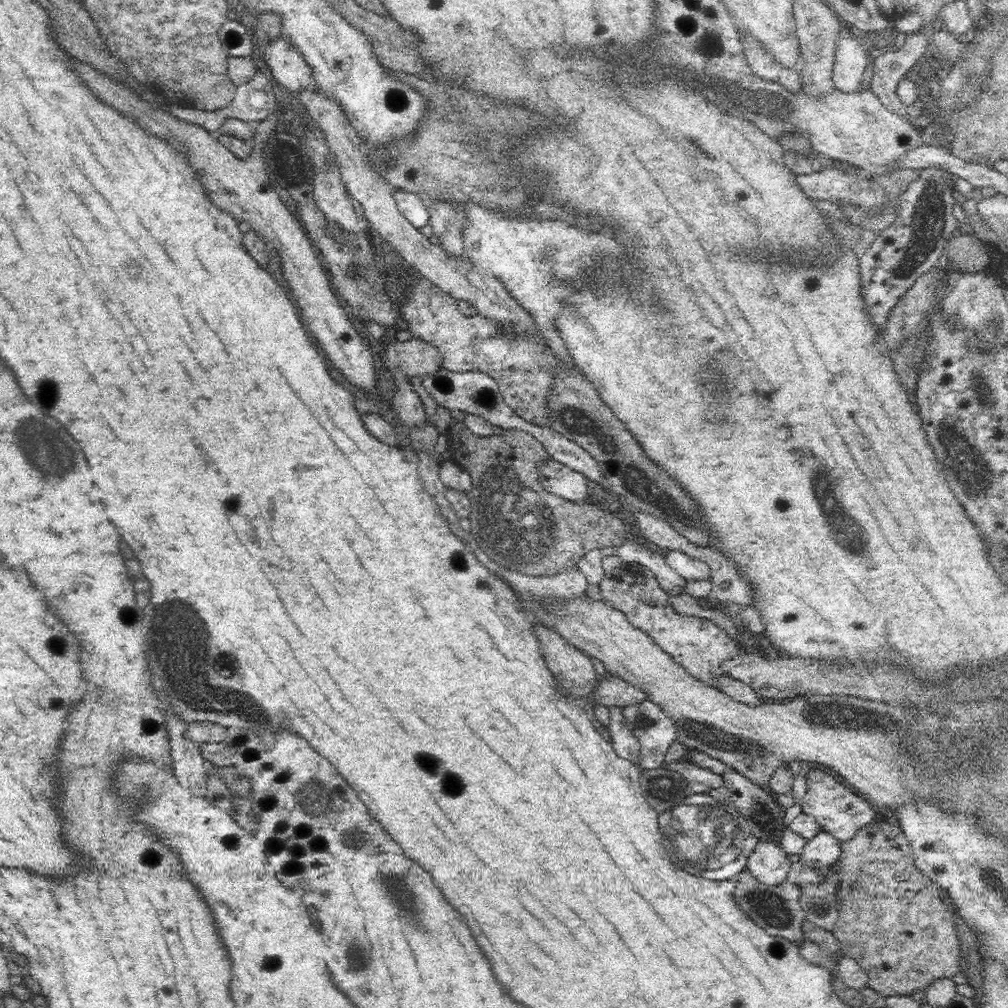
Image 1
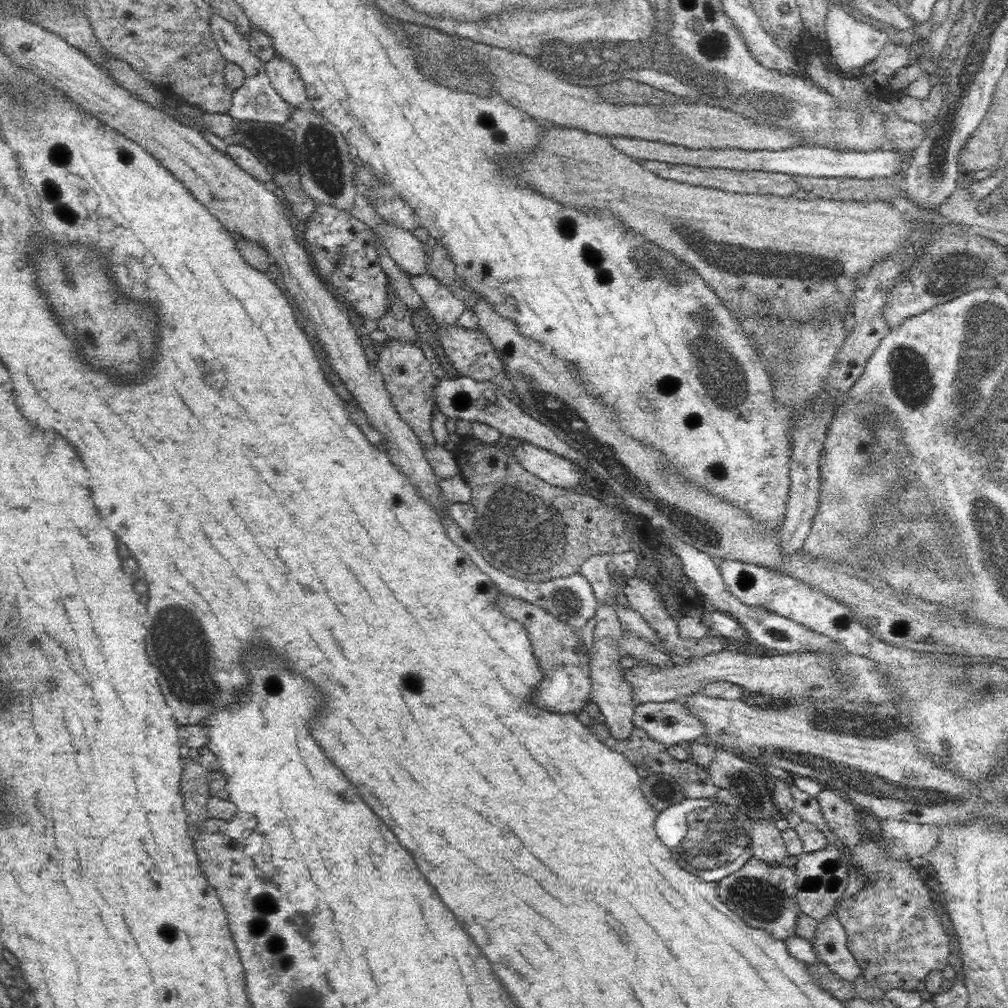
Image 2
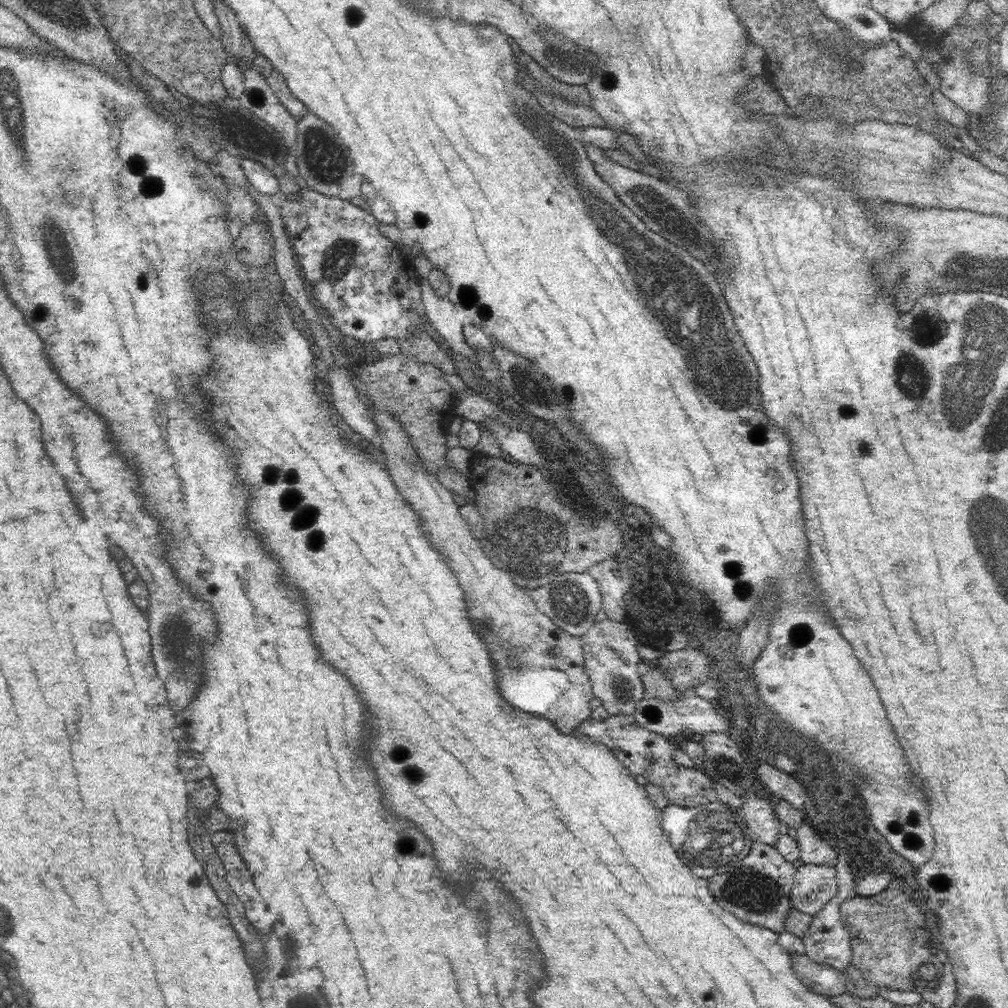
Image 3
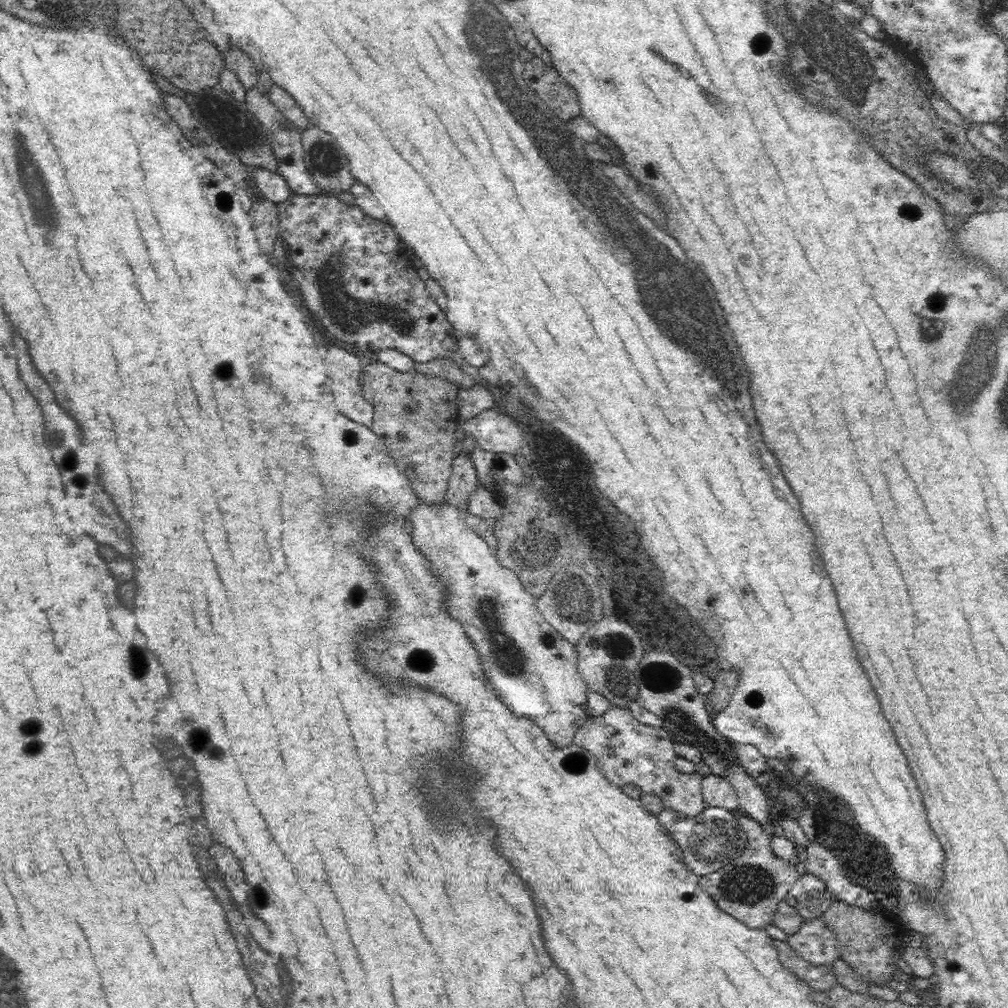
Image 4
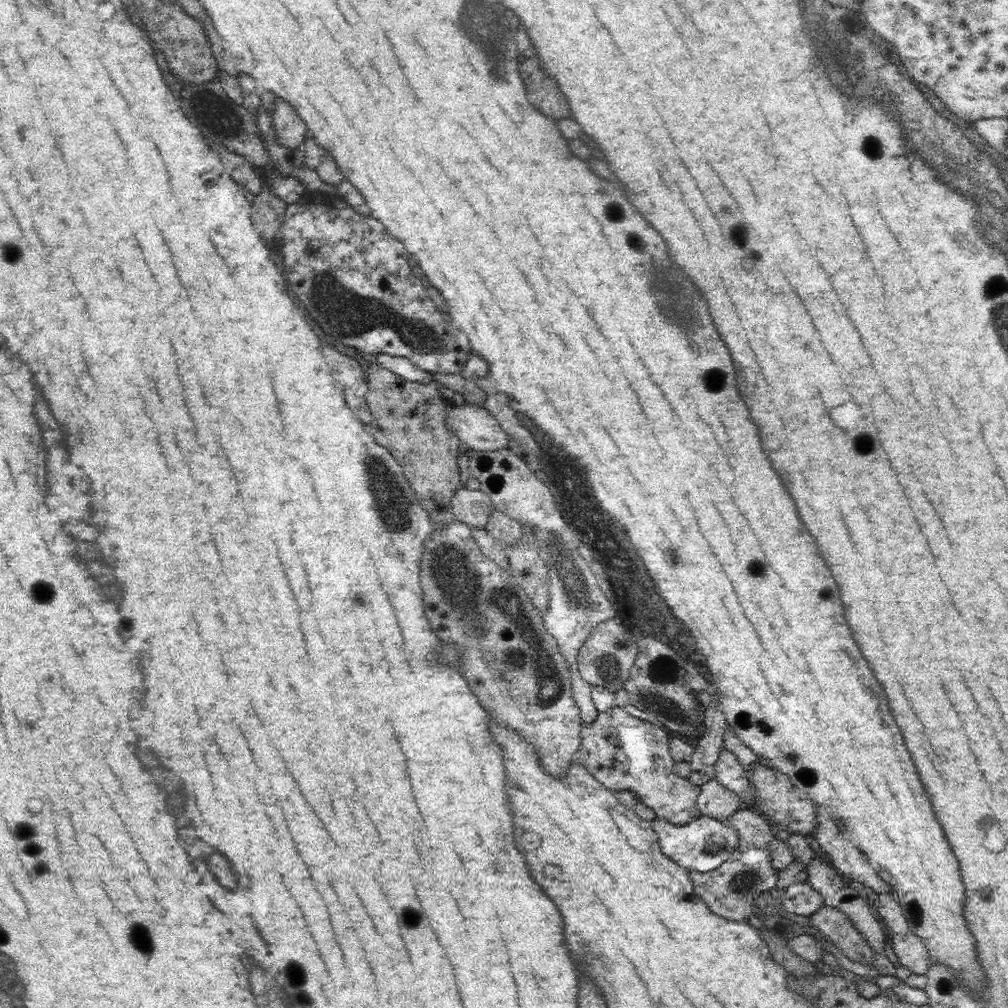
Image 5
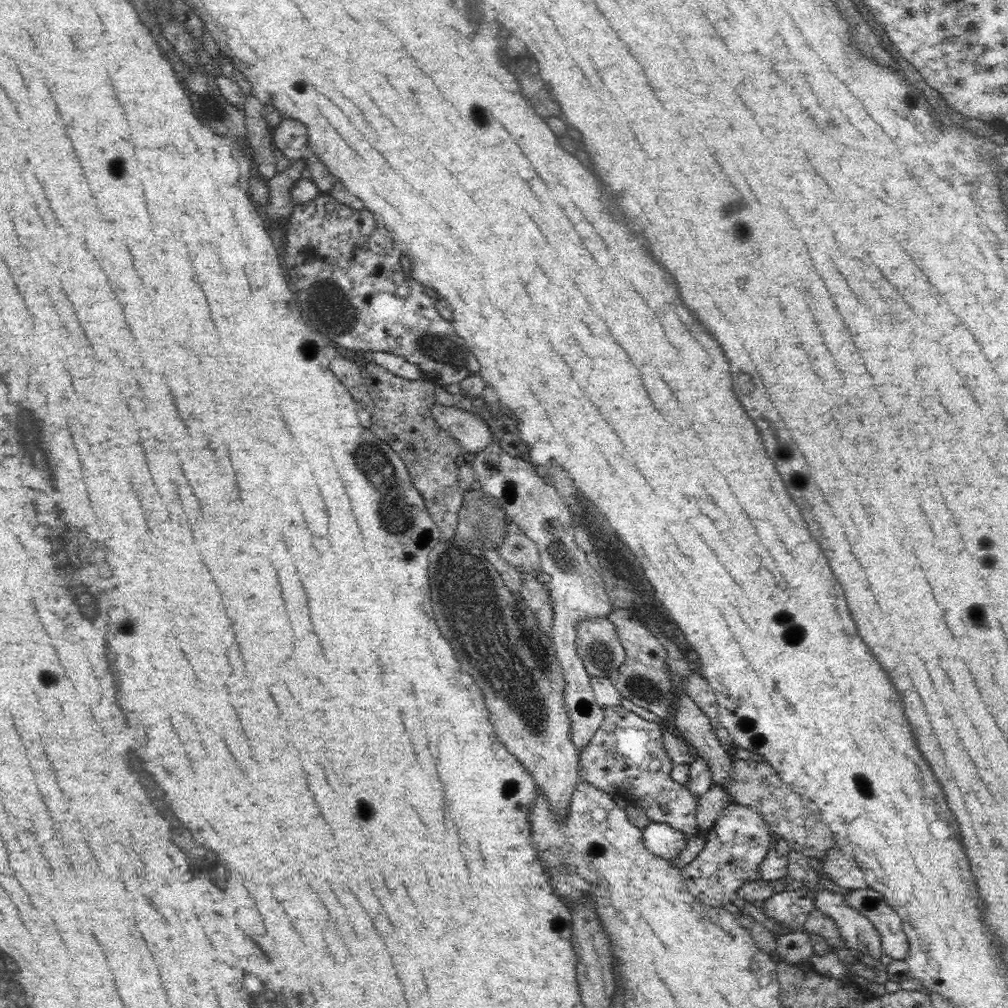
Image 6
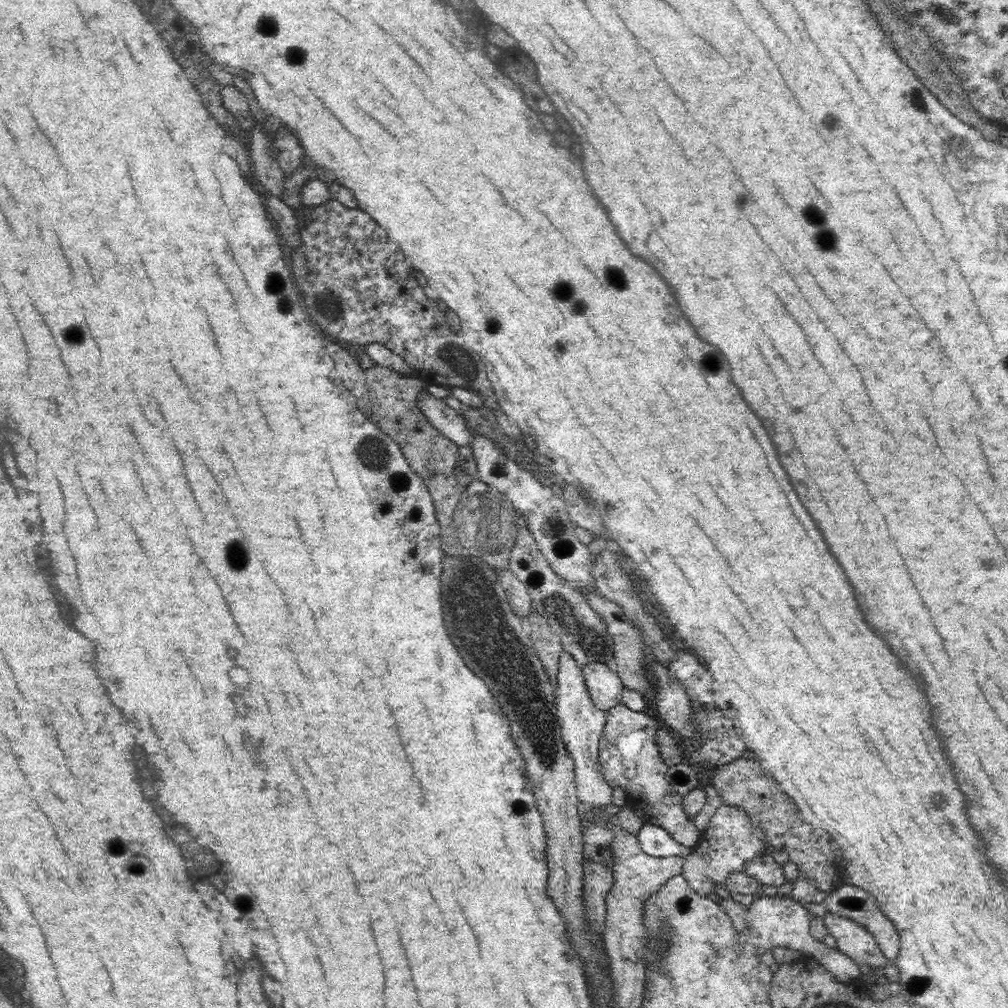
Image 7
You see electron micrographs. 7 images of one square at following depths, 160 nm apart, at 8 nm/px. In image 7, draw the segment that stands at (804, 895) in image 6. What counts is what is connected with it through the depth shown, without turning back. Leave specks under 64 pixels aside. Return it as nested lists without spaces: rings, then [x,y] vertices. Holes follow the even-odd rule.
[[[774,895],[773,897],[770,896],[760,896],[759,898],[755,899],[755,901],[747,906],[746,912],[746,920],[748,922],[749,927],[747,927],[741,933],[736,934],[736,942],[738,939],[740,941],[744,941],[746,943],[750,943],[756,947],[757,954],[764,955],[766,952],[773,951],[776,947],[786,947],[791,948],[792,950],[801,954],[801,956],[810,956],[816,961],[818,961],[836,980],[840,982],[848,982],[851,978],[860,978],[860,969],[859,965],[855,963],[855,960],[852,957],[848,957],[846,954],[840,952],[840,950],[832,950],[828,949],[828,947],[823,943],[823,941],[816,940],[809,931],[809,922],[810,922],[810,915],[806,911],[806,909],[798,903],[792,896],[780,896]]]

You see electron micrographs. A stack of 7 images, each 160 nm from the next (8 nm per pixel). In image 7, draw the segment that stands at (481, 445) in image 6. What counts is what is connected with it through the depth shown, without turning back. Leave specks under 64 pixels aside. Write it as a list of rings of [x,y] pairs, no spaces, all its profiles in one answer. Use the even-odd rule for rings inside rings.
[[[426,388],[418,394],[417,403],[436,430],[459,447],[471,446],[472,440],[478,437],[466,427],[463,415],[456,413],[448,404],[434,397]]]

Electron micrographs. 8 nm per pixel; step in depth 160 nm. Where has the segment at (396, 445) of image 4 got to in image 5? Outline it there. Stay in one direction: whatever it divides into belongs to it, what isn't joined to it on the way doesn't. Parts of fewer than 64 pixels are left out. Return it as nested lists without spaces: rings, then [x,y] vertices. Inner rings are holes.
[[[372,363],[372,369],[367,369],[366,379],[369,389],[365,394],[367,405],[371,410],[372,419],[369,429],[380,446],[384,446],[396,457],[403,468],[403,474],[415,490],[420,504],[426,509],[431,523],[436,527],[443,527],[454,519],[451,505],[454,493],[460,488],[460,469],[457,458],[460,456],[457,449],[459,436],[452,433],[446,425],[446,410],[450,402],[440,393],[441,384],[438,381],[419,383],[409,381],[379,363]]]

